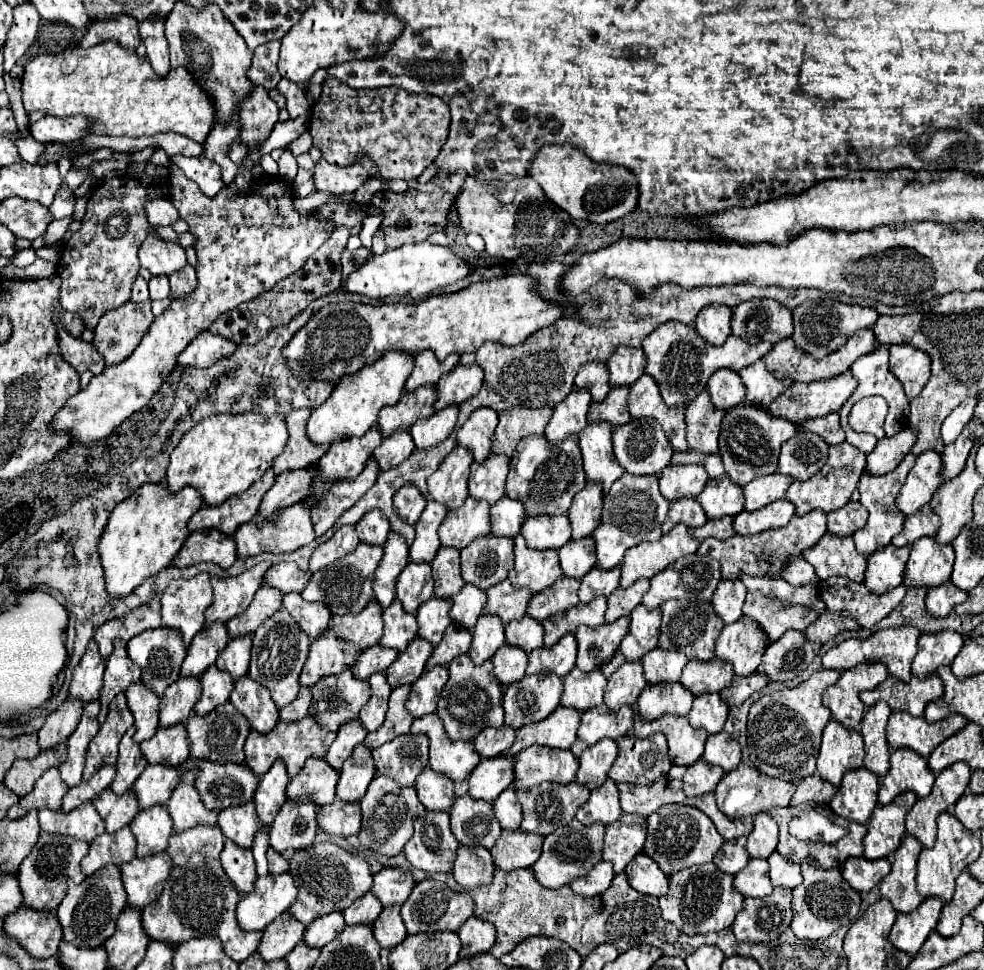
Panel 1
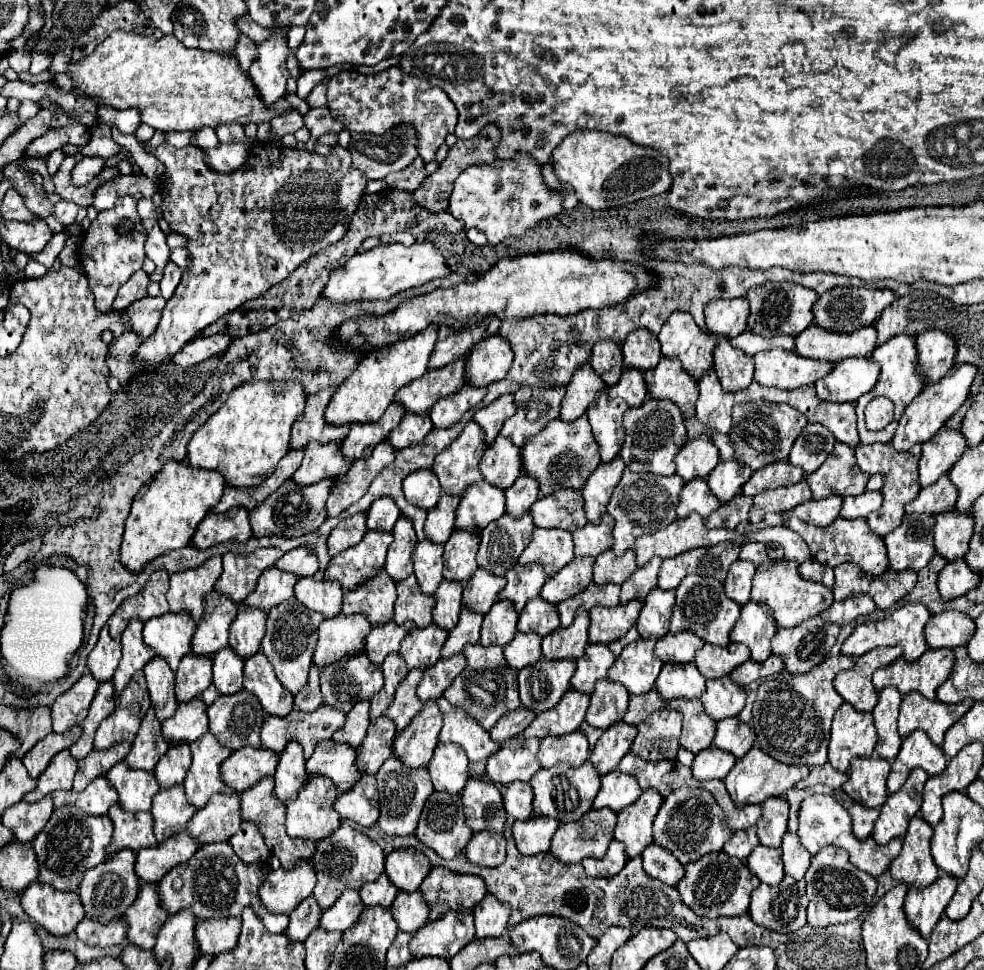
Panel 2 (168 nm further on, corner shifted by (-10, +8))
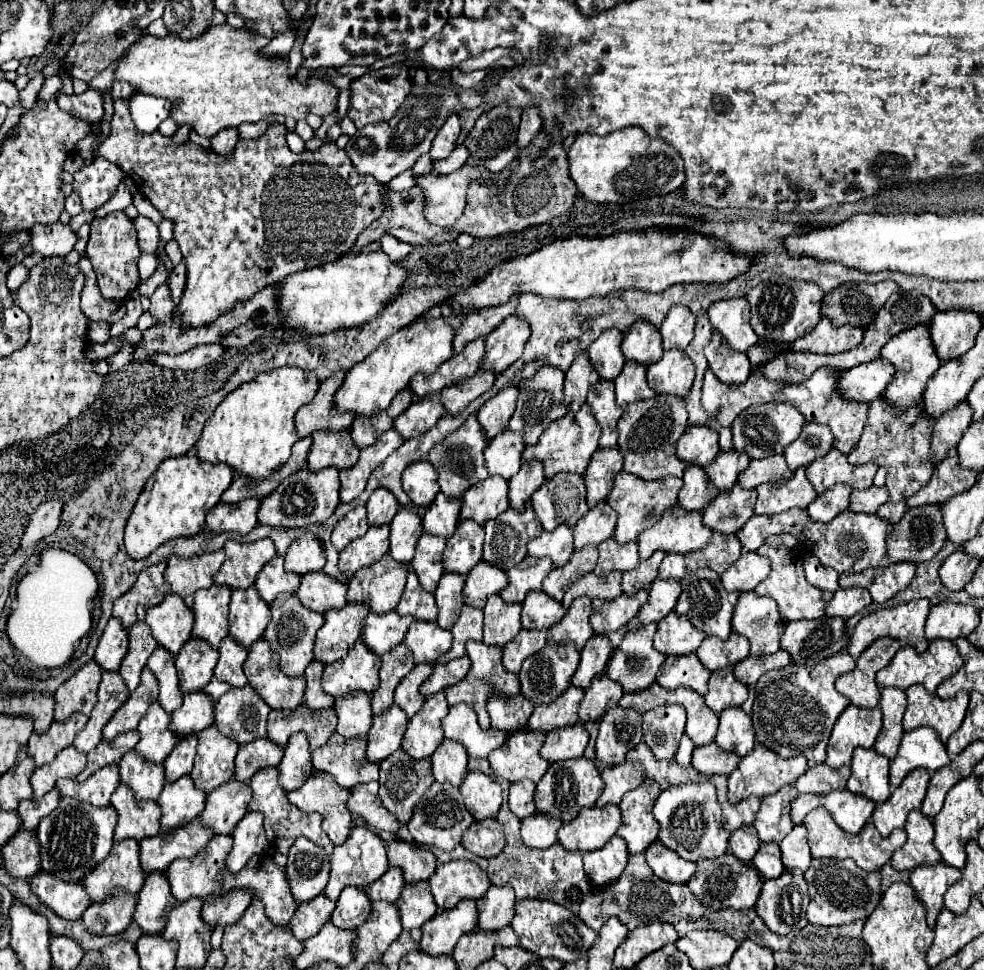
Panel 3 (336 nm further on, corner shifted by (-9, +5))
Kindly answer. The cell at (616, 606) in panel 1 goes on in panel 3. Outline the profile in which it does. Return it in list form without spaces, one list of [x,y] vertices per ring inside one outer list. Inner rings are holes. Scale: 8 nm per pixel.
[[[656,551],[648,561],[640,561],[636,569],[626,571],[622,577],[622,591],[626,595],[634,595],[640,589],[650,589],[650,583],[656,579],[664,555],[664,551]]]

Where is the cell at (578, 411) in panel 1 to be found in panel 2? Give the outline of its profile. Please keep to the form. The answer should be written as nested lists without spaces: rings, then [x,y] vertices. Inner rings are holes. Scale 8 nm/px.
[[[583,364],[571,378],[567,394],[561,406],[561,420],[573,422],[583,416],[589,408],[595,406],[599,394],[605,390],[605,382],[591,370],[589,364]]]

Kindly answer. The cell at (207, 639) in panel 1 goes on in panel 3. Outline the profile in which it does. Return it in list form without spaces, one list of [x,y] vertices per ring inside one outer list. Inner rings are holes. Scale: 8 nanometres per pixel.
[[[212,585],[210,589],[196,591],[194,597],[194,629],[192,637],[204,637],[214,649],[218,649],[220,641],[228,635],[228,603],[230,589],[220,589]]]

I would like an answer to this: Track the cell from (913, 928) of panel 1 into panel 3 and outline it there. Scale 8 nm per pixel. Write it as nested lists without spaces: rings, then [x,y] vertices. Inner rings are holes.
[[[938,863],[938,865],[920,865],[910,873],[910,885],[916,889],[918,899],[924,903],[928,915],[928,927],[932,929],[936,923],[938,913],[942,911],[944,903],[942,897],[946,889],[956,883],[962,877],[958,869],[952,869],[950,865]]]

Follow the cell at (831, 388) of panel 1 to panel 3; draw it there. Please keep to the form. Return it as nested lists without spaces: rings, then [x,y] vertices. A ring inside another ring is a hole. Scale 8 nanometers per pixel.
[[[884,359],[856,365],[842,373],[838,383],[840,395],[848,397],[850,401],[870,403],[886,391],[888,383],[894,377],[894,371],[894,365]]]

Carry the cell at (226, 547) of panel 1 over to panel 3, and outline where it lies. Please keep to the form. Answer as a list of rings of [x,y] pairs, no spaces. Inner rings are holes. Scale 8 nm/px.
[[[244,499],[240,503],[218,503],[216,509],[212,509],[206,517],[206,525],[214,533],[224,533],[224,531],[238,531],[240,535],[250,533],[256,525],[256,513],[260,509],[260,499]]]

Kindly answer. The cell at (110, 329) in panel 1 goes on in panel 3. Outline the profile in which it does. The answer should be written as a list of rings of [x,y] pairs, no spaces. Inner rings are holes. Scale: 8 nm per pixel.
[[[162,283],[162,285],[152,293],[150,301],[152,301],[150,313],[152,313],[154,317],[158,317],[158,319],[162,319],[162,321],[168,319],[168,317],[172,317],[172,313],[174,313],[174,303],[172,303],[172,297],[170,297],[170,293],[168,293],[168,283]]]

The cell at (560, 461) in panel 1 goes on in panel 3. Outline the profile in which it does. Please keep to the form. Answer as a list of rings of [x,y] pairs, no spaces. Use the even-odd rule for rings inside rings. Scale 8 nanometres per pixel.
[[[584,403],[580,411],[566,413],[556,423],[550,423],[550,427],[540,435],[538,445],[526,447],[524,459],[540,459],[544,463],[544,471],[548,479],[560,471],[572,471],[572,473],[584,475],[594,451],[598,449],[598,437],[600,437],[600,425],[592,417],[590,405]]]

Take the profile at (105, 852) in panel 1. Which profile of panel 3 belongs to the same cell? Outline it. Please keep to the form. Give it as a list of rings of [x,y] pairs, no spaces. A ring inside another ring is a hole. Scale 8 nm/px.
[[[118,785],[112,793],[112,805],[118,811],[118,825],[114,829],[114,841],[154,837],[160,831],[160,805],[156,801],[136,801],[128,785]]]

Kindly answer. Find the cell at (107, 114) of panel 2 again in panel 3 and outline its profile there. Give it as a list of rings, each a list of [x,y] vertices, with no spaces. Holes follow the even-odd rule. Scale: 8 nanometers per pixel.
[[[136,93],[130,99],[130,111],[132,111],[132,121],[138,131],[142,133],[154,133],[158,125],[168,119],[168,113],[172,111],[172,105],[160,97]]]

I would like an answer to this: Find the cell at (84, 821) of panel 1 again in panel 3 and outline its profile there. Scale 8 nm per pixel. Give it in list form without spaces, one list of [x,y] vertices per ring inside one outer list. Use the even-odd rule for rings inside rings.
[[[106,765],[92,773],[86,781],[76,779],[60,779],[56,781],[56,789],[66,797],[76,797],[80,801],[88,801],[96,807],[110,805],[110,795],[116,791],[120,783],[118,777],[118,765]]]

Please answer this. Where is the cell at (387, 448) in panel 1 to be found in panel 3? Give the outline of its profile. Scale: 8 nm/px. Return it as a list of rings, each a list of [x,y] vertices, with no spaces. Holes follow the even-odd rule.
[[[420,397],[420,401],[414,401],[404,413],[400,413],[400,417],[396,417],[394,429],[404,439],[412,439],[434,427],[442,415],[444,407],[440,397]]]

